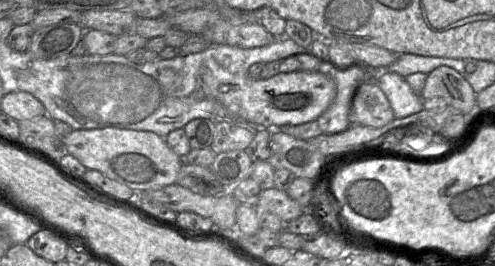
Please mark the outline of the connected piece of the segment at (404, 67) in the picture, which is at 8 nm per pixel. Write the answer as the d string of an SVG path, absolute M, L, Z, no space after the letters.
M415 54L399 55L397 60L387 67L387 70L397 73L402 77L407 77L414 73L429 74L439 66L448 66L459 72L461 75L466 74L463 59L422 56Z

